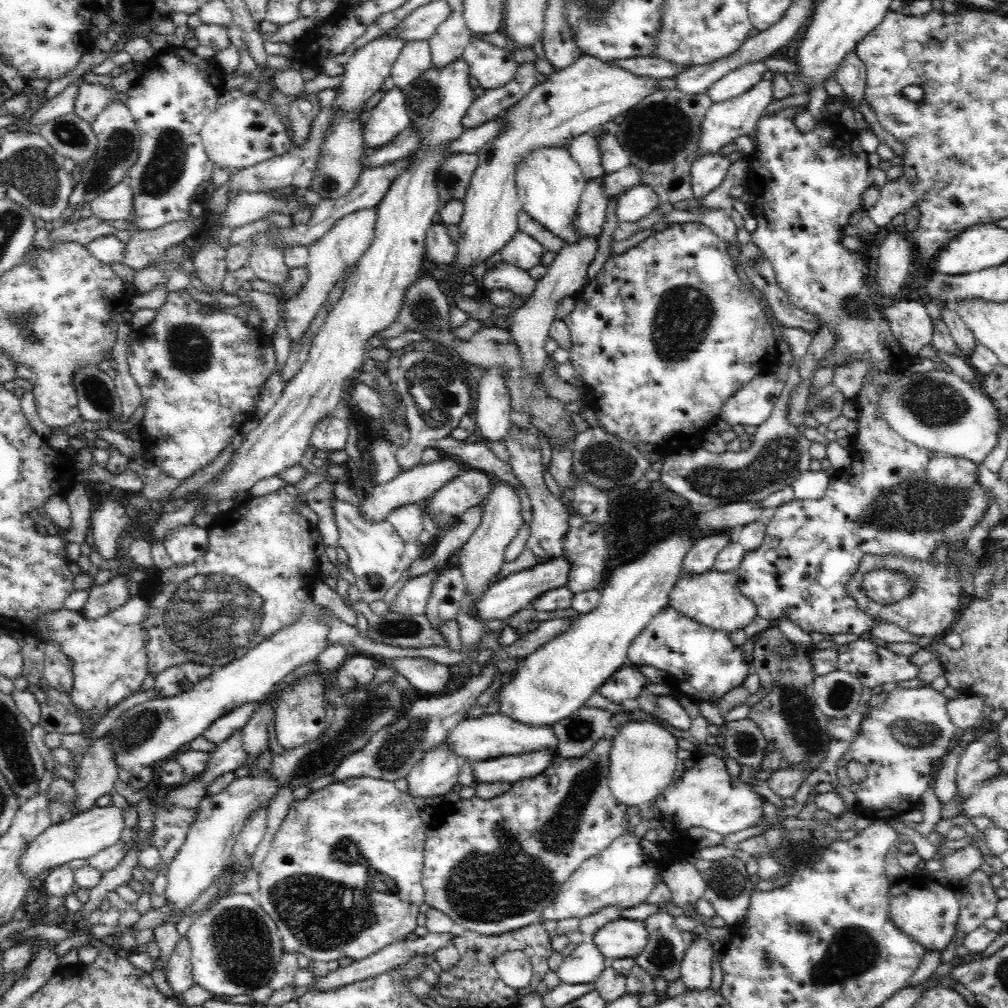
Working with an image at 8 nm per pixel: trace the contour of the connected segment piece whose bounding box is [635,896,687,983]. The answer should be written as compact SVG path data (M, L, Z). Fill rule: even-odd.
M671 896L669 900L658 902L656 905L657 911L642 920L646 927L646 946L635 957L638 966L642 966L642 970L646 970L650 976L664 976L671 983L674 978L681 977L680 962L684 956L687 938L674 924L675 917L663 910L669 906L670 911L670 906L674 905Z

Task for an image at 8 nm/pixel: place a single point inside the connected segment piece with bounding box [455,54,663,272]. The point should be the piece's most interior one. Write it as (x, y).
(580, 98)

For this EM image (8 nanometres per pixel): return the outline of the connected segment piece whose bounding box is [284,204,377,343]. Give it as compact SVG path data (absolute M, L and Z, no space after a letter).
M377 204L372 208L356 210L342 216L332 224L329 232L321 239L309 246L310 256L307 260L309 270L307 283L297 294L284 301L286 312L285 326L289 332L292 343L300 340L300 336L306 332L308 324L316 316L318 308L324 304L328 292L336 284L336 280L342 276L346 268L354 267L356 262L368 250L375 238L375 224L377 221Z

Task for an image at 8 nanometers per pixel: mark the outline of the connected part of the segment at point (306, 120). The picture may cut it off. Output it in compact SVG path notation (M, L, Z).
M308 94L291 102L290 121L294 132L294 144L300 147L310 135L312 119L321 110L317 94Z

